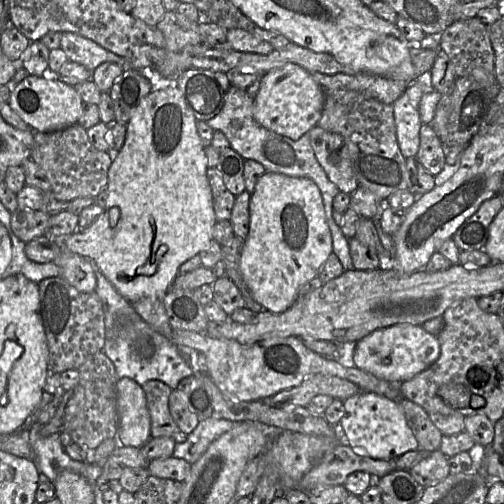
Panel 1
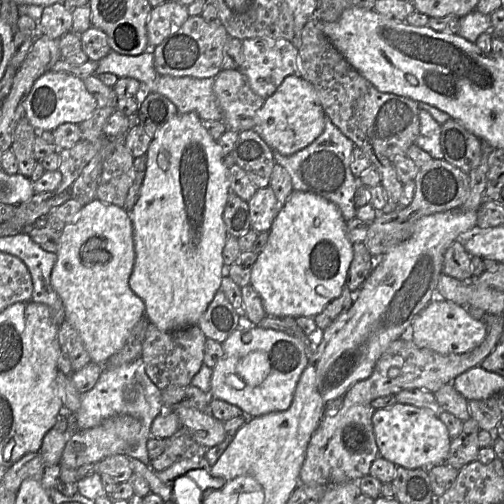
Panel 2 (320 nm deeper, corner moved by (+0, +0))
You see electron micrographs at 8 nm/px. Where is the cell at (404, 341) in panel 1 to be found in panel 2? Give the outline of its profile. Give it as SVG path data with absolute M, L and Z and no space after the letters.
M443 299L431 301L411 325L411 340L416 346L442 355L467 353L479 346L486 334L484 320L475 319L466 307Z

